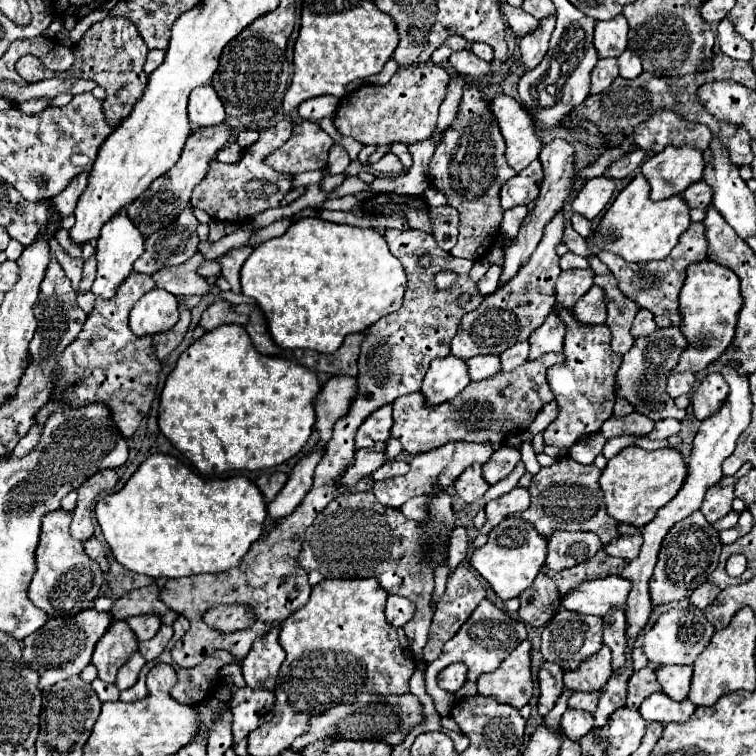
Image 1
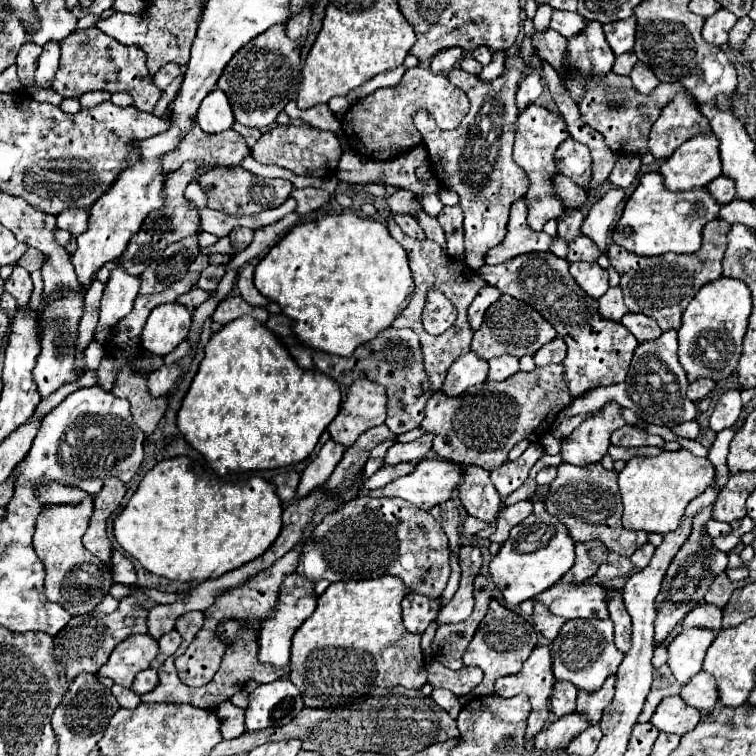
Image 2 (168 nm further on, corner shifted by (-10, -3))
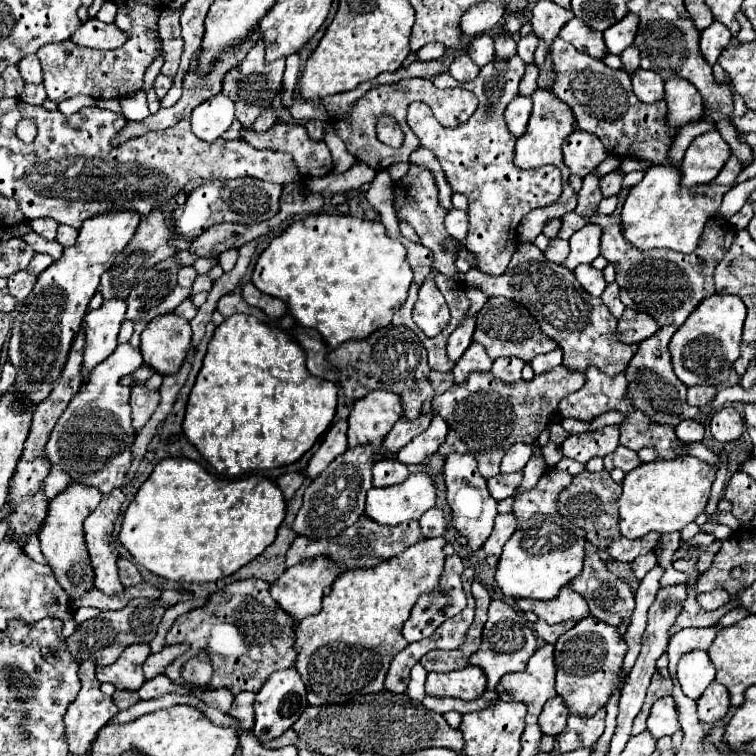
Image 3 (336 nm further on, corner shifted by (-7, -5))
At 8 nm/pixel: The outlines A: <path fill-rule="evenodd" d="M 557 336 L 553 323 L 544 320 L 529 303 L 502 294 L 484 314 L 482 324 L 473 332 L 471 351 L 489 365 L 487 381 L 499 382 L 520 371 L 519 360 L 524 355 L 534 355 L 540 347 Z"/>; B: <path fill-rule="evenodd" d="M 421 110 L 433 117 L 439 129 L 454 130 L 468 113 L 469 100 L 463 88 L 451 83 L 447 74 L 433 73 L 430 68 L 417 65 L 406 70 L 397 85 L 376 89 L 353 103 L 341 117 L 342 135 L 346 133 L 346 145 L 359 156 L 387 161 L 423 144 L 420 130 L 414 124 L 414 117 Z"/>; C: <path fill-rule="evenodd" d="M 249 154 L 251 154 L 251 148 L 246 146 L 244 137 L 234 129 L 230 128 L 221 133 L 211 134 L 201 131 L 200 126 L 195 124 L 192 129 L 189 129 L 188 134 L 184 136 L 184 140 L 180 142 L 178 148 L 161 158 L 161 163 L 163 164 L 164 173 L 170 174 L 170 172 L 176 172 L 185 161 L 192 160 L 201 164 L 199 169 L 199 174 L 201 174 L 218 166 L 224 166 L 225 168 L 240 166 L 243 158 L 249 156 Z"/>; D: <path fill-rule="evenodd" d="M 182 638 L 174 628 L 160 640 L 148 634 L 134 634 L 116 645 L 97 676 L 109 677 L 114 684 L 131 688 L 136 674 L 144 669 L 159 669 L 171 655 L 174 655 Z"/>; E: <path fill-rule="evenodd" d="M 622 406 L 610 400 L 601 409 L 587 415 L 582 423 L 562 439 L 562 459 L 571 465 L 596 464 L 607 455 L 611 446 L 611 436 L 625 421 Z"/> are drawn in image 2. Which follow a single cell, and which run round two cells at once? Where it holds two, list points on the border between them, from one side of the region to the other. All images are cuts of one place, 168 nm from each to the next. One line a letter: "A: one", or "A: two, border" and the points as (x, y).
A: two, border (518, 360), (514, 356), (504, 354), (490, 358), (487, 362)
B: one
C: one
D: two, border (158, 640), (158, 649), (155, 657), (149, 664), (150, 667)
E: one

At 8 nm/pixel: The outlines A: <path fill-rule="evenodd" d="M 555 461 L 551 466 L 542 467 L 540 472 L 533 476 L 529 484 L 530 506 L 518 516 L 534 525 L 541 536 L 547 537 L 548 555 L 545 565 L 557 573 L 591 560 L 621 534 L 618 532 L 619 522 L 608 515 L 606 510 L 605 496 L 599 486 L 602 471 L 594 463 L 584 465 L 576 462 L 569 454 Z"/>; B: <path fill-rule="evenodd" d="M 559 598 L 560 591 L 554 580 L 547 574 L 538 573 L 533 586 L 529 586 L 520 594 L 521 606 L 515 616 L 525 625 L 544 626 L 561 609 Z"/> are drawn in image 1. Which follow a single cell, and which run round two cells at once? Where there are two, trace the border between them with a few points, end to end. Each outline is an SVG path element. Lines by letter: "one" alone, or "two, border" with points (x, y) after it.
A: two, border (547, 538), (557, 530), (592, 531), (599, 538), (602, 547)
B: one

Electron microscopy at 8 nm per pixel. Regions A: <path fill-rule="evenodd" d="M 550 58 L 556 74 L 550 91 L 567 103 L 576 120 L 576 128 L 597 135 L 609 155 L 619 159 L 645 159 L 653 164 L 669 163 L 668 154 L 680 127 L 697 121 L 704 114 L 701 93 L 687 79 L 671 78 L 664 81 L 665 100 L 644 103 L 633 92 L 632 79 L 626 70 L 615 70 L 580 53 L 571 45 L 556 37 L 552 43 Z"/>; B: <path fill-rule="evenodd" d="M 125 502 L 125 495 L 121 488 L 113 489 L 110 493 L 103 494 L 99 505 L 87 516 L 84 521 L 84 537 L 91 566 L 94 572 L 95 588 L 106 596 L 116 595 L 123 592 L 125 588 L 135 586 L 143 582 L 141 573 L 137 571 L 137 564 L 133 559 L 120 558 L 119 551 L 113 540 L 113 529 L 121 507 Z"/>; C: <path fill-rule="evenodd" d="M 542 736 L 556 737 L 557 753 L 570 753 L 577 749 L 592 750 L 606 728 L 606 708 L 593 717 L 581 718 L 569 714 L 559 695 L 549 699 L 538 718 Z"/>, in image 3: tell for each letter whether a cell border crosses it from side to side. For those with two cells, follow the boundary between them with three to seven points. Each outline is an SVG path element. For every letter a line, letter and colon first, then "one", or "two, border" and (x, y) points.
A: two, border (665, 100), (667, 121), (677, 130)
B: two, border (120, 558), (117, 561), (118, 576), (120, 582), (125, 587)
C: two, border (570, 714), (566, 718), (563, 730), (555, 736)

